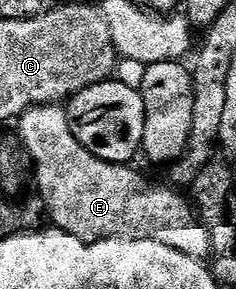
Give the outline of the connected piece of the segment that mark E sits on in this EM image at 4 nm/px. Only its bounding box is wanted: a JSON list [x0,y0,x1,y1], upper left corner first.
[16,106,208,257]

